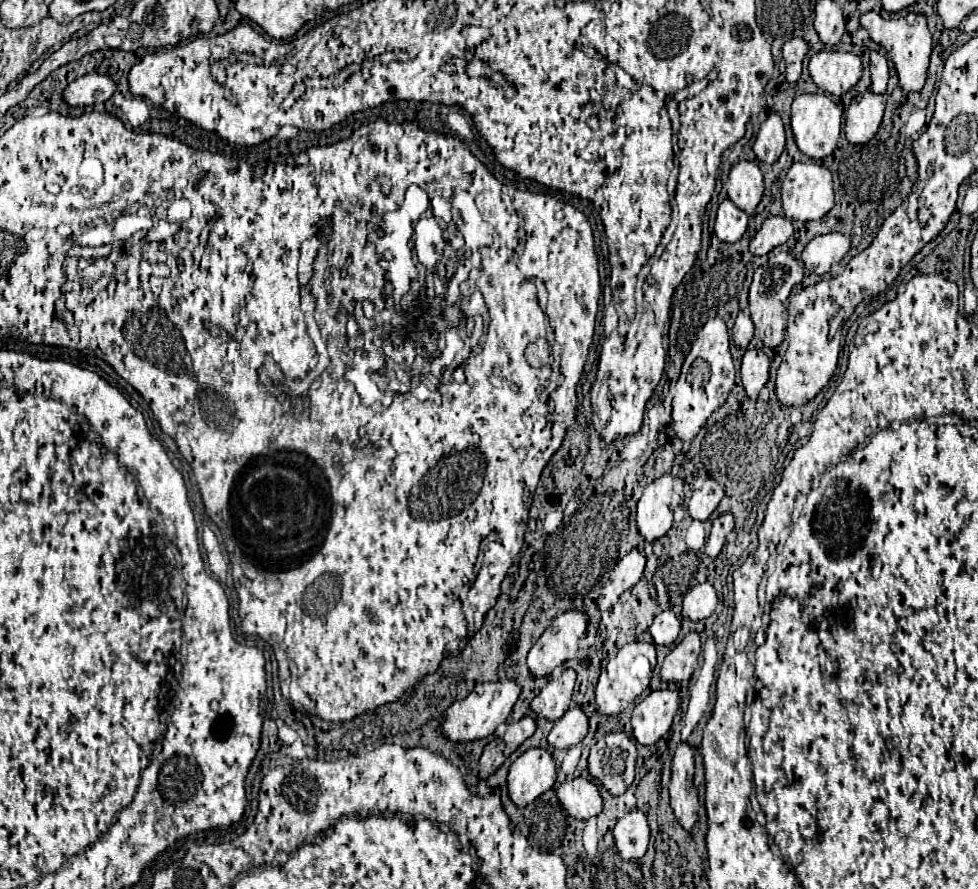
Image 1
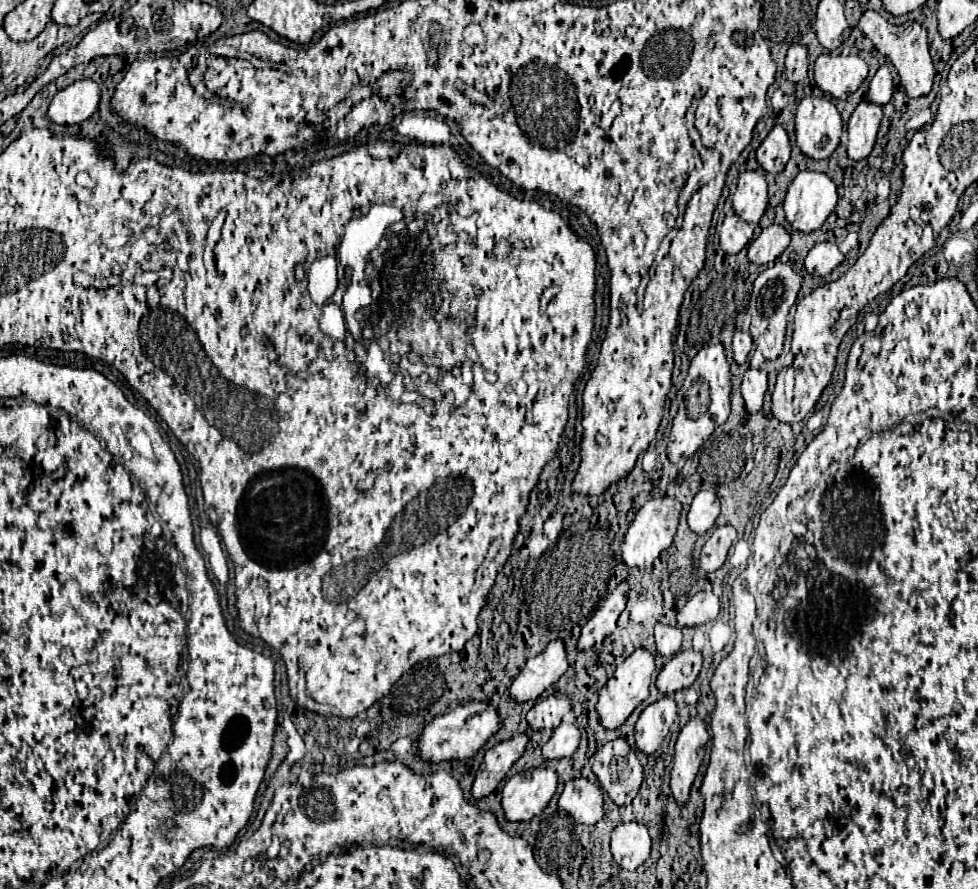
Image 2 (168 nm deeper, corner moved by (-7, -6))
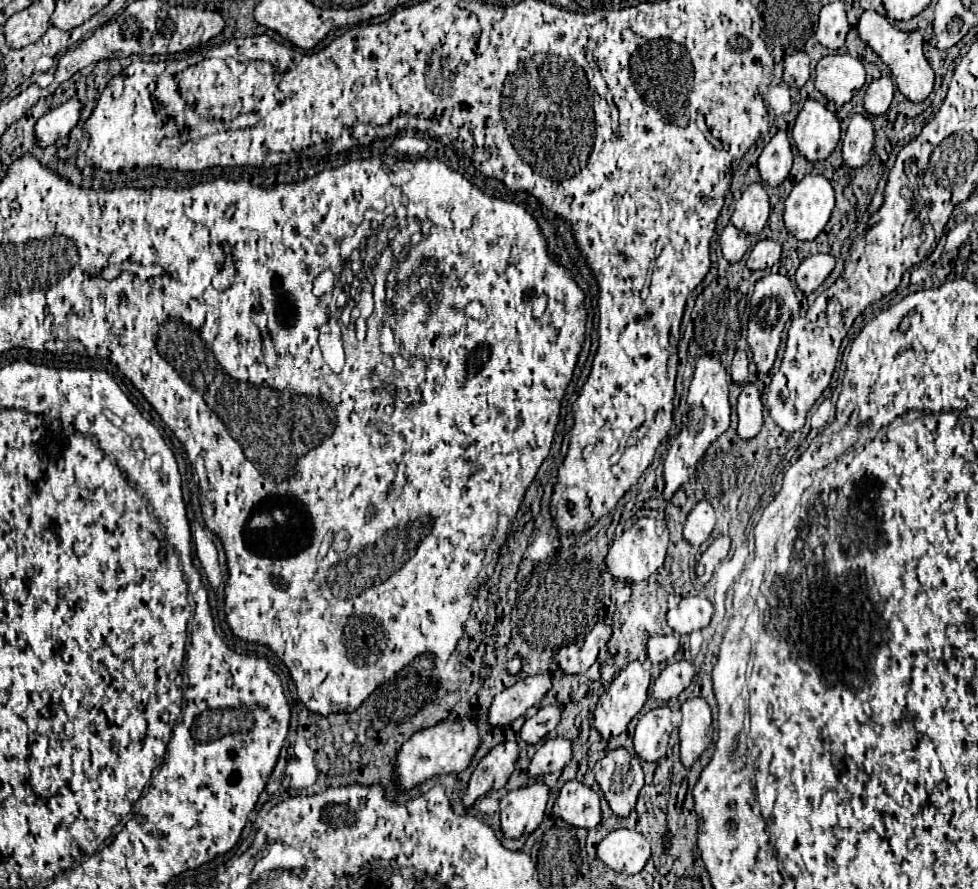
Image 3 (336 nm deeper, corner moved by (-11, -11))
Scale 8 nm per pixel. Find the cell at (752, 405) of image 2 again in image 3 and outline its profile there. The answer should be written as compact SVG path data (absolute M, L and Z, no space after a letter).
M747 383L737 399L737 413L739 413L739 437L751 439L761 431L763 425L763 403L761 391L755 383Z

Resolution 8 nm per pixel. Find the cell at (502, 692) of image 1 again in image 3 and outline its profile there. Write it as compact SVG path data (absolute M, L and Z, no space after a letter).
M461 719L461 721L441 721L433 727L421 729L415 733L407 743L403 743L401 751L397 753L397 779L403 789L411 789L425 779L431 779L435 775L445 775L445 773L457 773L465 771L477 753L481 743L479 737L479 727L475 719Z

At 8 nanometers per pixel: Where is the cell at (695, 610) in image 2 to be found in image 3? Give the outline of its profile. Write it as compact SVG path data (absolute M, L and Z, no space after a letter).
M697 595L685 597L677 607L669 609L667 623L675 633L687 635L693 633L695 629L707 627L711 617L713 617L713 603L705 595Z

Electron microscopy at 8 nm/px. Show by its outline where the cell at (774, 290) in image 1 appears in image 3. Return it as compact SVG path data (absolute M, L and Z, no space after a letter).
M771 273L771 275L765 275L763 279L759 279L755 285L755 291L751 295L749 307L751 307L749 335L747 335L749 349L753 353L753 361L757 363L757 369L761 373L767 373L777 359L777 351L781 345L781 333L785 329L785 323L791 319L793 307L797 307L797 297L795 297L795 291L793 291L789 277L781 275L781 273Z

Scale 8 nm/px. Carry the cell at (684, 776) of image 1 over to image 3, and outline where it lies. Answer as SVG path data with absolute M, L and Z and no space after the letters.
M689 699L681 705L683 721L679 725L679 743L681 743L681 763L691 767L701 753L711 745L711 709L705 699Z

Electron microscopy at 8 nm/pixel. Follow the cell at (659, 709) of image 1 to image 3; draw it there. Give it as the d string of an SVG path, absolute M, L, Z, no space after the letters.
M667 705L651 709L637 723L637 729L633 735L635 753L645 761L661 759L667 751L671 731L673 731L671 709Z

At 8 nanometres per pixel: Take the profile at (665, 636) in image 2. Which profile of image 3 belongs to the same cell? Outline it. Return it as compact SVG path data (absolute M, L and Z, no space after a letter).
M663 635L663 637L651 637L647 641L647 659L653 665L667 663L673 659L673 655L679 649L679 637L677 635Z

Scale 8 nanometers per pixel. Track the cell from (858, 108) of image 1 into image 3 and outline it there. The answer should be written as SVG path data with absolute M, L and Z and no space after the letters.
M855 115L847 127L843 141L843 161L849 167L863 167L871 159L875 143L873 121L865 115Z

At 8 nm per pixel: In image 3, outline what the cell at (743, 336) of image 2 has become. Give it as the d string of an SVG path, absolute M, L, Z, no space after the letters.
M737 351L735 353L735 359L731 363L731 377L735 383L743 383L745 377L747 377L747 365L749 365L749 357L745 351Z

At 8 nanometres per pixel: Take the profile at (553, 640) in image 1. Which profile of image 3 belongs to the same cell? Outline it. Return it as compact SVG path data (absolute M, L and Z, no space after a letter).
M543 671L533 677L521 679L513 687L507 687L499 695L495 695L489 709L489 723L493 727L501 727L525 715L527 709L537 705L547 695L547 691L551 689L551 679L553 673Z

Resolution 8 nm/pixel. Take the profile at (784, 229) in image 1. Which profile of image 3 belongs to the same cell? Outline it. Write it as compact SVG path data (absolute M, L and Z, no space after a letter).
M761 239L757 241L757 245L753 247L749 259L747 259L747 267L751 271L755 269L771 269L781 257L781 243L773 241L773 239Z

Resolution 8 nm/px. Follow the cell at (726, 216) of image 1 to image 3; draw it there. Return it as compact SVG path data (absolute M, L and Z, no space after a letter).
M727 225L719 237L721 249L723 249L723 257L729 263L737 263L743 259L745 251L747 251L747 233L739 231L735 225Z

